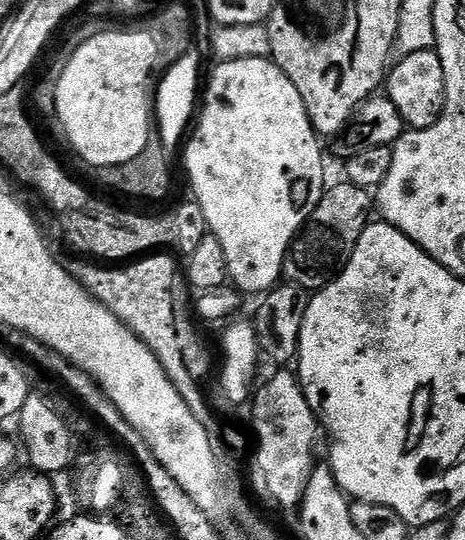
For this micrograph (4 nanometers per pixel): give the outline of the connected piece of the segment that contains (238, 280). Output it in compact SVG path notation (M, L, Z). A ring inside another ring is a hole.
M247 58L222 62L215 68L204 94L204 111L196 135L189 140L184 154L184 166L196 193L194 201L206 212L208 229L226 252L231 285L245 295L260 296L281 281L284 258L293 249L292 241L300 225L311 219L325 197L324 154L298 88L290 84L286 72L279 70L275 62Z

